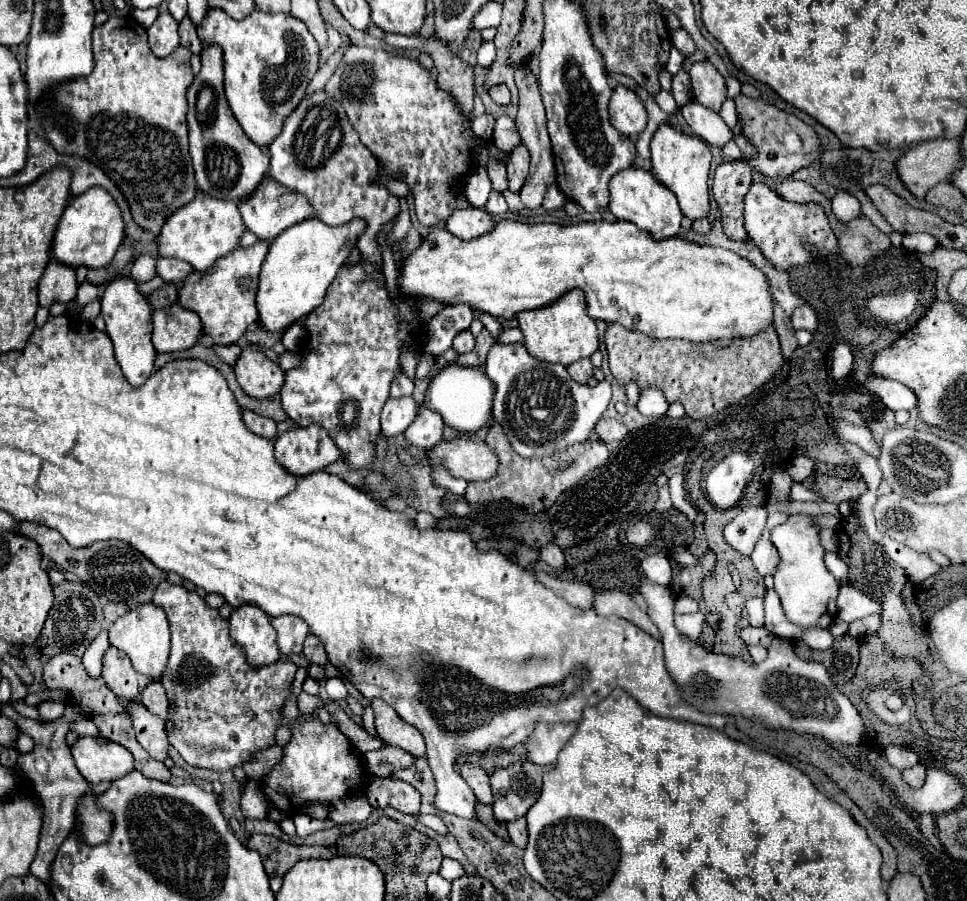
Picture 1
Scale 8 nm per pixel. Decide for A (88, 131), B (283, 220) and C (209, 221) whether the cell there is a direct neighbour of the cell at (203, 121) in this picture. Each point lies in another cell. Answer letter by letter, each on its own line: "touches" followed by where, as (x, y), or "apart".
A: touches (187, 134)
B: touches (254, 189)
C: touches (216, 197)

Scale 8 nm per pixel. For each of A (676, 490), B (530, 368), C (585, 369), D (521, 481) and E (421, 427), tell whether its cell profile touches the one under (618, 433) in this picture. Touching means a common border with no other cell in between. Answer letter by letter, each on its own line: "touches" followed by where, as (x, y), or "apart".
A: apart
B: touches (595, 426)
C: apart
D: touches (600, 439)
E: apart

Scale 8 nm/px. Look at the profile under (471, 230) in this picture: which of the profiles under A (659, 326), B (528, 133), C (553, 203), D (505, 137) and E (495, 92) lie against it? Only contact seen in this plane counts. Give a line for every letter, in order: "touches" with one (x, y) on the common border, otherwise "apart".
A: touches (471, 237)
B: apart
C: apart
D: apart
E: apart

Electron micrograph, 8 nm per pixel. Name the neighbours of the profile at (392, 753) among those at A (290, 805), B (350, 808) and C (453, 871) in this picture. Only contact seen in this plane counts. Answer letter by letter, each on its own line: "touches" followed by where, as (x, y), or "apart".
A: touches (365, 765)
B: apart
C: apart

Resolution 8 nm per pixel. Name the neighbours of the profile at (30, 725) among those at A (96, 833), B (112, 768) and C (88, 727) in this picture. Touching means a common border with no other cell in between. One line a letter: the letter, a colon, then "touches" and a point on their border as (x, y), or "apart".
A: touches (76, 805)
B: touches (76, 767)
C: touches (79, 721)

